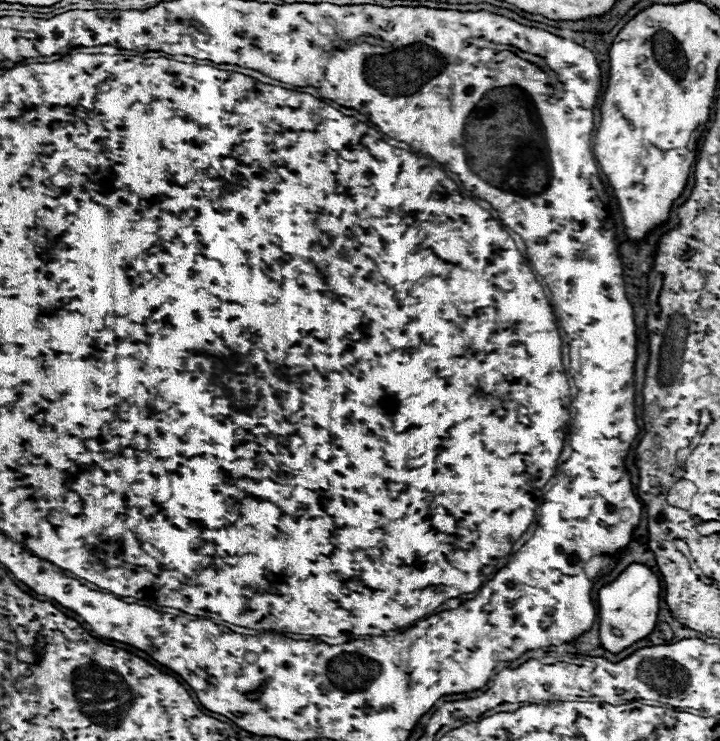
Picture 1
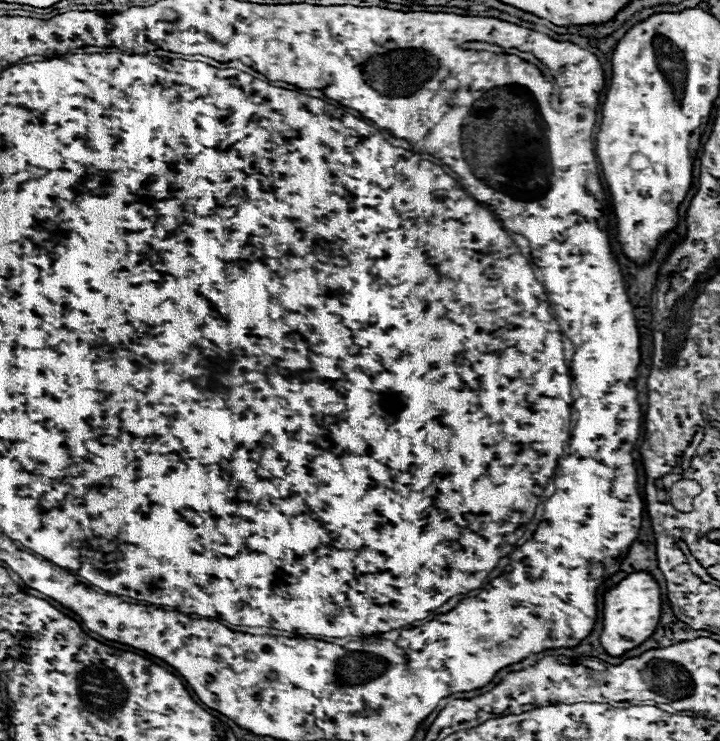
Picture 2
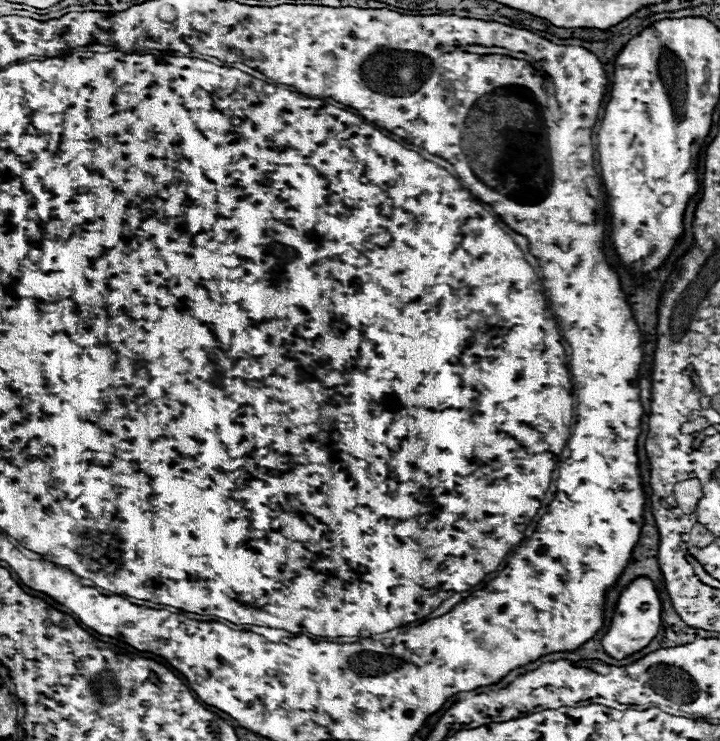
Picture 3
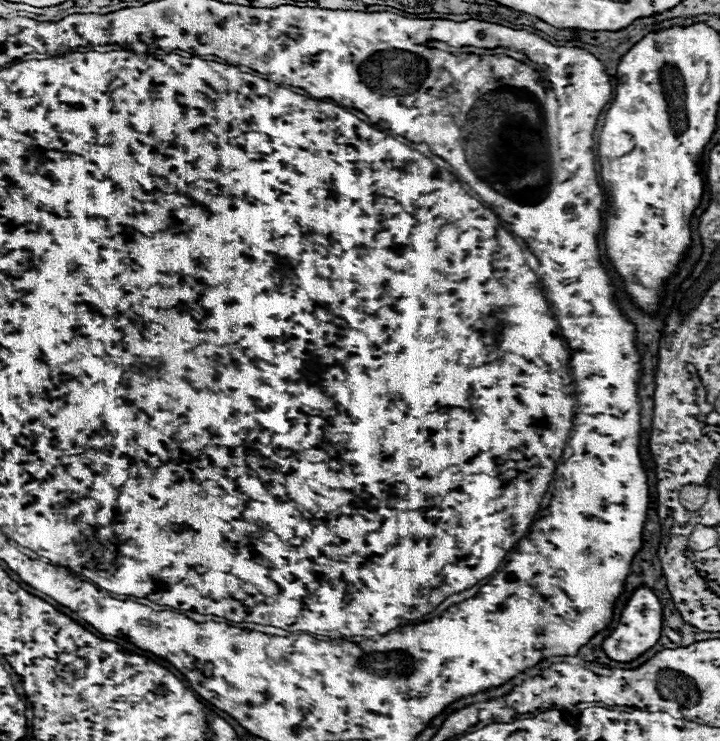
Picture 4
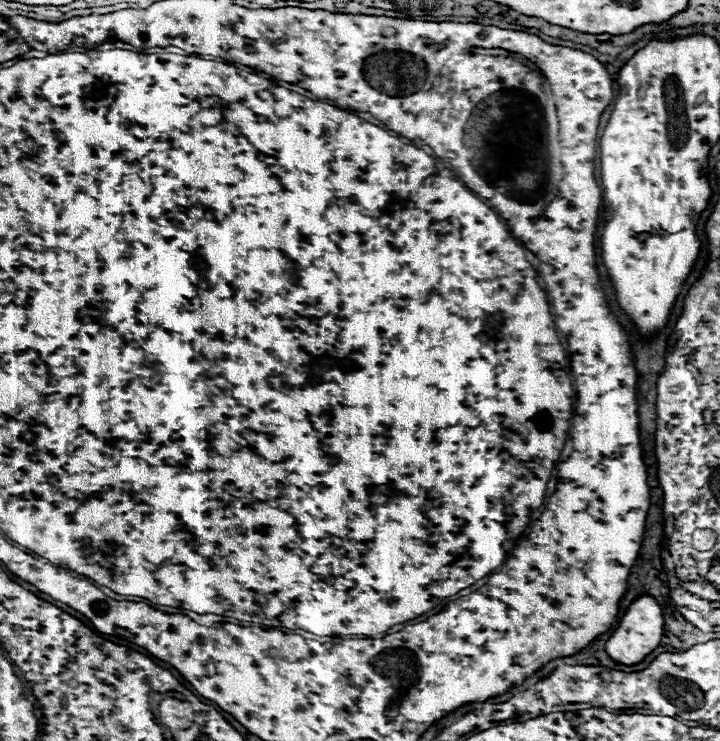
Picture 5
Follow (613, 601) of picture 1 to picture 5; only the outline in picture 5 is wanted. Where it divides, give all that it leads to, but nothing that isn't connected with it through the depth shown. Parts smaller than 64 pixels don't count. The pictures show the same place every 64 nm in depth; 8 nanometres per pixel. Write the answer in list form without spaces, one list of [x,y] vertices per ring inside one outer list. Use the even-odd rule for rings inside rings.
[[[640,596],[638,600],[634,600],[630,604],[630,608],[624,614],[624,618],[620,620],[618,628],[614,630],[614,634],[606,642],[606,654],[614,662],[620,662],[620,664],[626,664],[626,666],[634,666],[634,664],[642,662],[652,650],[656,650],[660,646],[662,634],[664,634],[662,608],[658,606],[658,602],[652,596]]]

